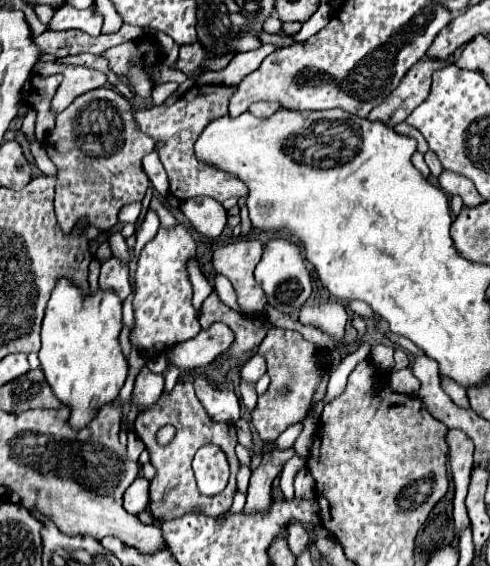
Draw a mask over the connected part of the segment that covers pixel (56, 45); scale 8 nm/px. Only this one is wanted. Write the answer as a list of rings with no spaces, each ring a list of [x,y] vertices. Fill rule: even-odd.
[[[63,30],[63,32],[43,32],[37,36],[35,46],[41,52],[53,54],[53,56],[67,56],[67,54],[101,54],[105,48],[111,48],[120,43],[117,34],[100,34],[97,38],[81,32],[81,30]]]

